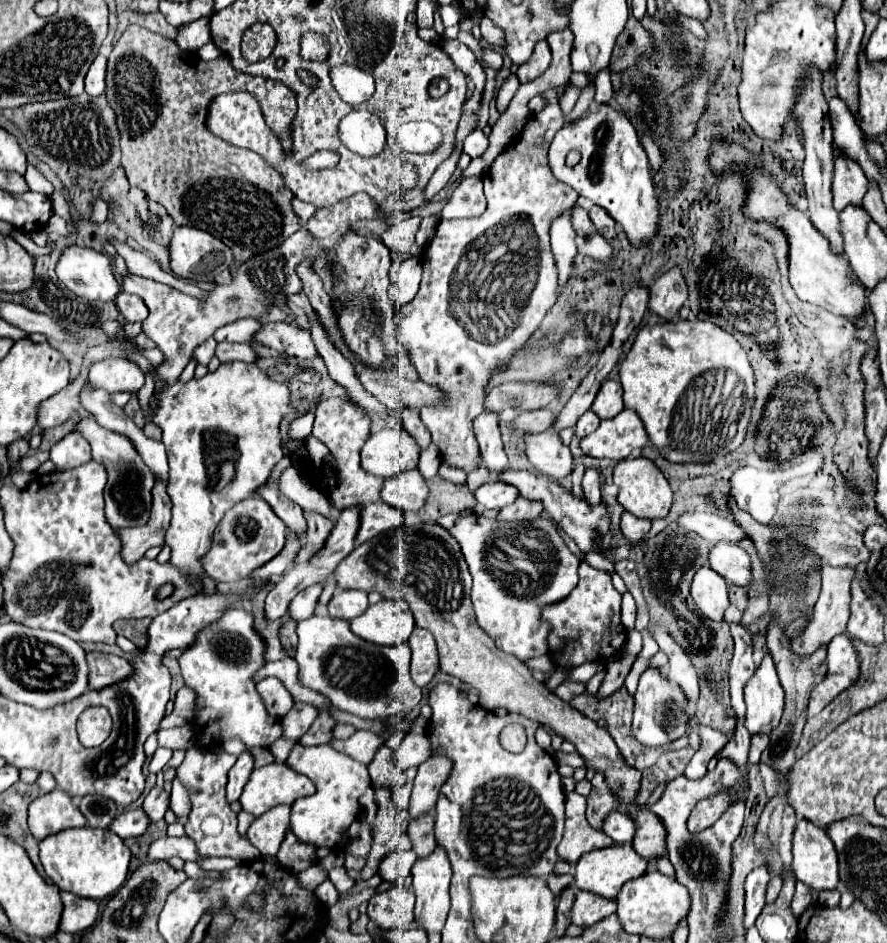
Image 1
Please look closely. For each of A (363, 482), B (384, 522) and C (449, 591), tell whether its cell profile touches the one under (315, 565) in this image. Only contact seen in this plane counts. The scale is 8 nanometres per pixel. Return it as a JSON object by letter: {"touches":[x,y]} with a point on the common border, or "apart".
{"A":{"touches":[347,508]},"B":{"touches":[359,525]},"C":{"touches":[341,560]}}

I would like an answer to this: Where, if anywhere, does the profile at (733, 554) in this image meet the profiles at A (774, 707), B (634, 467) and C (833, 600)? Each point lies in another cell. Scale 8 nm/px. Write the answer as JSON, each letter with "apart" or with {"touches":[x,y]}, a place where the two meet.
{"A":"apart","B":"apart","C":"apart"}

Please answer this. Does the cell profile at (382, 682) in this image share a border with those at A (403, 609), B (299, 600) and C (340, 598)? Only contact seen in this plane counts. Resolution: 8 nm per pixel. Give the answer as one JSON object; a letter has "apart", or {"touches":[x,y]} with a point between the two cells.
{"A":{"touches":[372,642]},"B":{"touches":[308,617]},"C":{"touches":[336,618]}}

